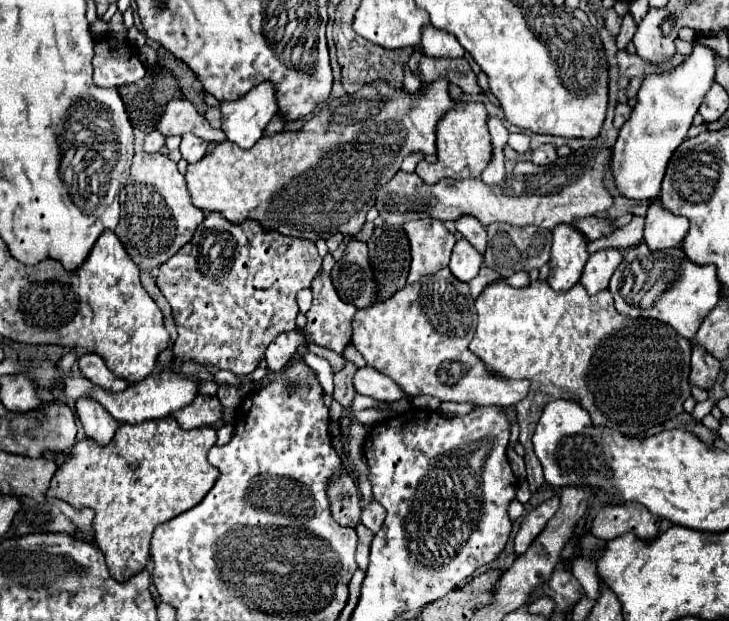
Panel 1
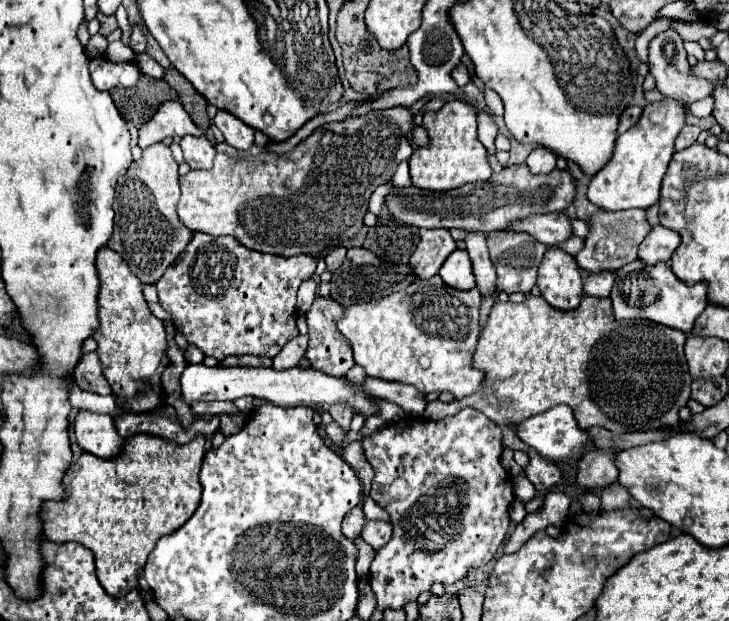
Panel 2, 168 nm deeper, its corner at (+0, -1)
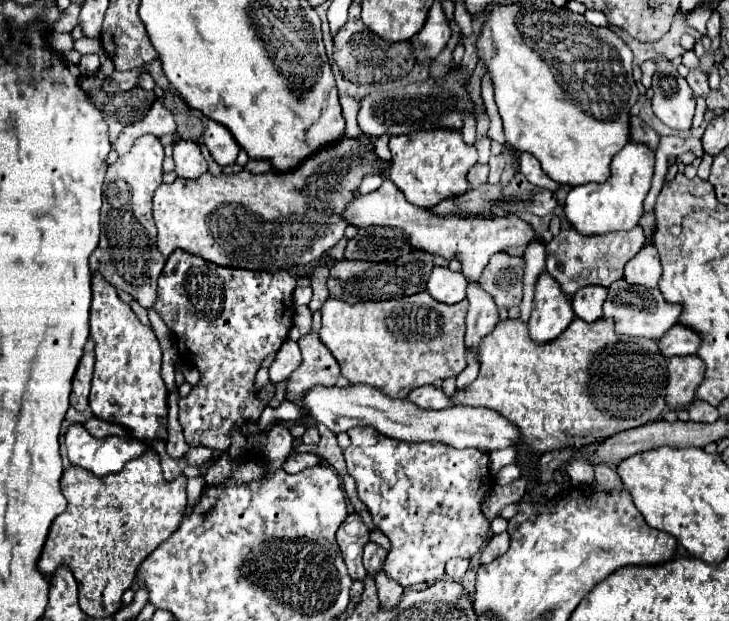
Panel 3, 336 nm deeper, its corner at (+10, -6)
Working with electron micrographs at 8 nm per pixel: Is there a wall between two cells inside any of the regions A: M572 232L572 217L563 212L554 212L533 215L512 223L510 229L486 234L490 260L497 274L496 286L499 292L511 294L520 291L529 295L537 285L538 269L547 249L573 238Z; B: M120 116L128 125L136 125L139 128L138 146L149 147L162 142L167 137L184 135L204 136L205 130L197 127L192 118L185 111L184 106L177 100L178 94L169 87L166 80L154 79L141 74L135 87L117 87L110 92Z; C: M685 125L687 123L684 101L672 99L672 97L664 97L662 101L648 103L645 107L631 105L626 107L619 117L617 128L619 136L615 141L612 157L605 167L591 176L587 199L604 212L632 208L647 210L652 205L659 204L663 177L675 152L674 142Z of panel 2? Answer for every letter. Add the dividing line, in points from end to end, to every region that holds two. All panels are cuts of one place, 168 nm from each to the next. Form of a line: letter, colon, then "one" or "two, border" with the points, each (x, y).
A: two, border (510, 229), (528, 232), (549, 247)
B: two, border (176, 100), (166, 100), (139, 128)
C: two, border (643, 107), (640, 116), (635, 122), (619, 134)

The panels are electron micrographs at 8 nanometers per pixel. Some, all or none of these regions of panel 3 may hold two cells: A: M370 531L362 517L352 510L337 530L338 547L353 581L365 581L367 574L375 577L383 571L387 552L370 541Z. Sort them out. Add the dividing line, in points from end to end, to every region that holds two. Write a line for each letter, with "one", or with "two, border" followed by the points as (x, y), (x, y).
A: two, border (371, 541), (362, 550), (362, 564), (367, 573)

